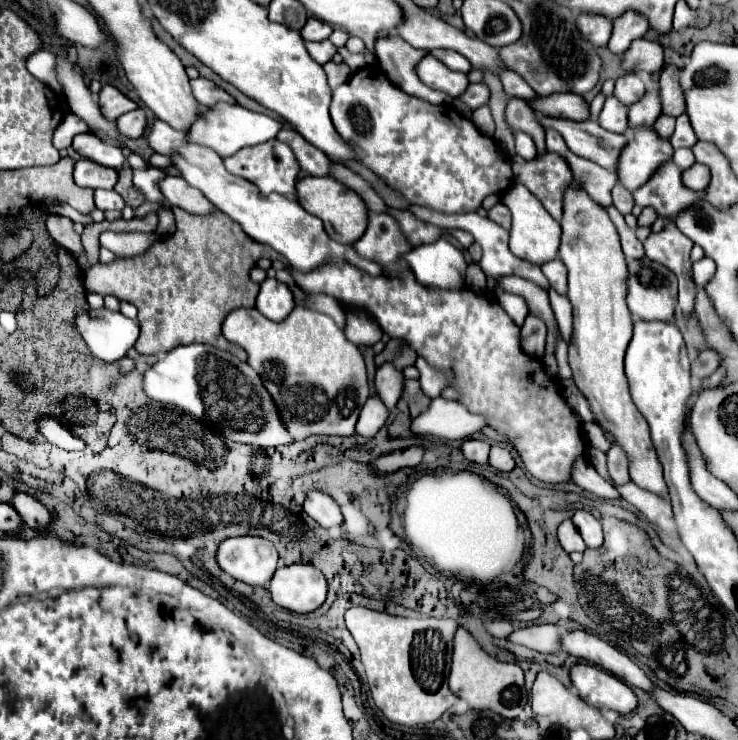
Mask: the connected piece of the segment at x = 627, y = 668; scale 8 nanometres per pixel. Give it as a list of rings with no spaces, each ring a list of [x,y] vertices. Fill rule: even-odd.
[[[584,630],[564,632],[560,638],[562,638],[562,648],[568,654],[576,658],[584,658],[596,666],[602,666],[606,672],[614,674],[616,678],[624,680],[630,686],[638,686],[646,692],[652,692],[654,682],[626,654],[618,652],[614,646],[610,646],[602,638],[588,634]]]

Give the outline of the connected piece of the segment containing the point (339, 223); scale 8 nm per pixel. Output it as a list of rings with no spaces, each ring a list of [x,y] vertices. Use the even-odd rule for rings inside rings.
[[[306,176],[298,180],[296,184],[296,200],[300,206],[306,208],[306,212],[318,216],[324,222],[326,234],[340,244],[354,244],[366,228],[366,208],[364,202],[360,202],[360,196],[346,188],[344,184],[332,180],[330,176]]]

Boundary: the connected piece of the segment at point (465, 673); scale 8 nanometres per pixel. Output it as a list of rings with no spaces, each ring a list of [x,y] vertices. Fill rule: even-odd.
[[[464,628],[456,630],[454,636],[454,652],[452,652],[452,670],[450,670],[450,690],[468,702],[472,710],[492,710],[502,718],[518,718],[524,710],[528,700],[524,688],[524,672],[518,664],[512,662],[498,662],[496,658],[488,656],[480,644],[472,638],[472,634]]]

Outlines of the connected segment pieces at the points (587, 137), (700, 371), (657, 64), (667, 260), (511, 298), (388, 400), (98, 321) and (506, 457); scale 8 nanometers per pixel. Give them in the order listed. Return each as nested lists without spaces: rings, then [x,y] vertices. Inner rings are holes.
[[[540,116],[540,124],[544,128],[558,130],[574,154],[588,158],[610,172],[616,172],[618,158],[624,146],[628,144],[628,138],[624,134],[612,134],[600,128],[598,122],[592,120],[572,122],[572,120]]]
[[[704,350],[696,356],[696,360],[692,362],[692,378],[694,384],[698,384],[698,380],[708,378],[720,364],[720,354],[714,350]]]
[[[644,38],[634,40],[622,54],[622,68],[626,72],[660,72],[662,68],[662,46]]]
[[[668,222],[662,232],[650,234],[644,242],[646,256],[666,268],[670,268],[680,284],[680,310],[684,316],[690,316],[694,312],[694,302],[696,302],[696,284],[692,278],[692,260],[690,260],[690,250],[692,250],[692,240],[684,236],[674,222]]]
[[[500,286],[494,288],[494,296],[498,300],[498,304],[512,316],[512,320],[522,326],[524,324],[524,318],[528,316],[528,304],[524,302],[522,296],[510,294],[506,290],[502,290]]]
[[[382,364],[376,370],[374,388],[376,388],[378,398],[384,402],[384,406],[388,410],[392,410],[392,406],[396,406],[396,402],[402,394],[402,380],[404,380],[404,376],[392,364]]]
[[[102,308],[98,312],[82,310],[76,314],[76,328],[90,352],[104,360],[116,362],[138,340],[138,324],[120,312]]]
[[[492,446],[490,450],[490,458],[488,458],[488,464],[500,472],[510,472],[514,468],[514,458],[512,454],[502,448],[502,446]]]

